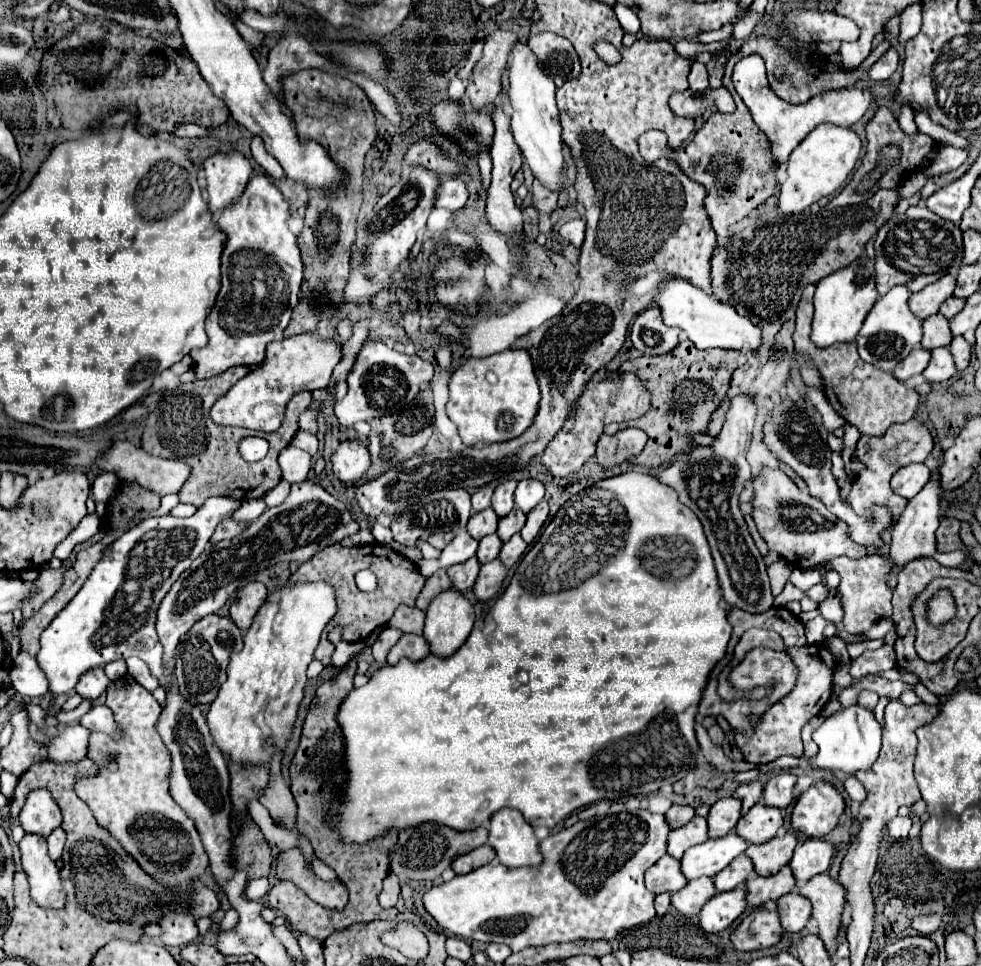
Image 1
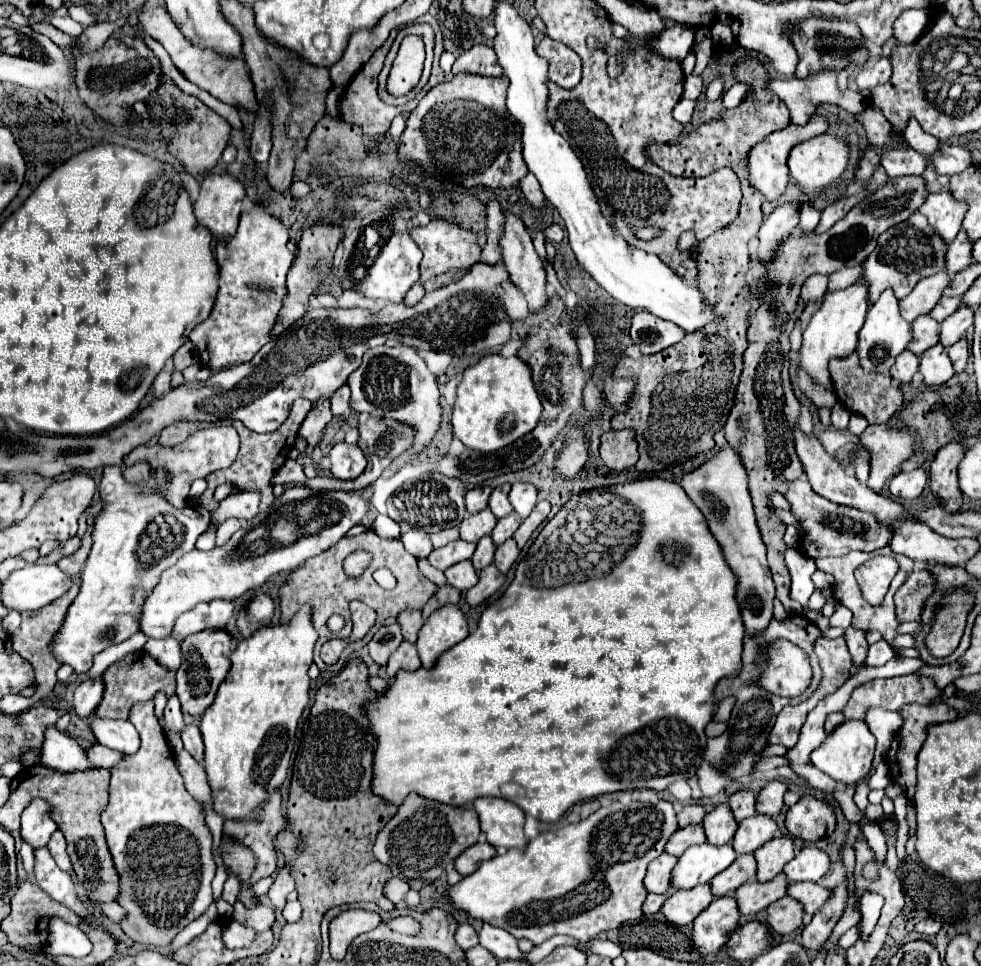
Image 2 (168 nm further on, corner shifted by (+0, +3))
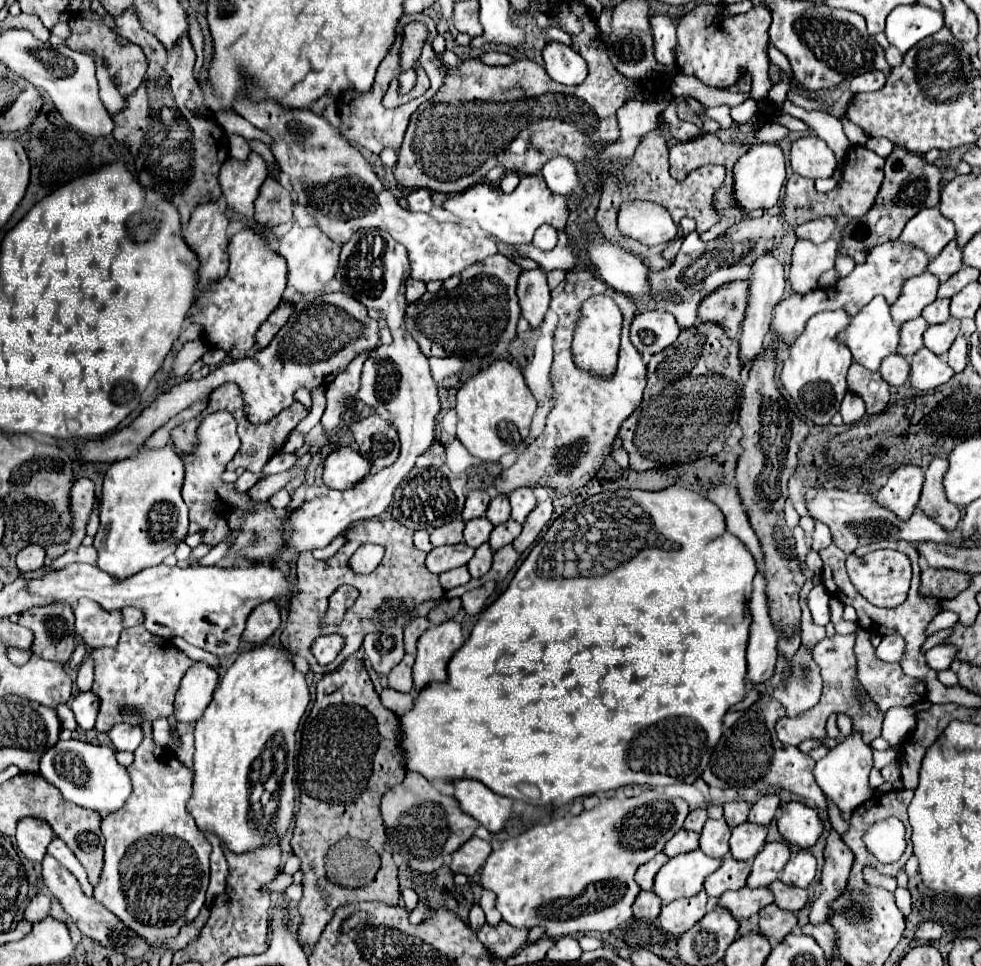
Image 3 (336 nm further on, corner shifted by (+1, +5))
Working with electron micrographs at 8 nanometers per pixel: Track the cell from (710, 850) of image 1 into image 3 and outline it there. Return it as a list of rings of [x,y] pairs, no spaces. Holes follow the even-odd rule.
[[[701,849],[669,859],[655,877],[653,891],[661,897],[663,905],[681,897],[693,897],[703,889],[707,875],[717,871],[723,859],[705,855]]]

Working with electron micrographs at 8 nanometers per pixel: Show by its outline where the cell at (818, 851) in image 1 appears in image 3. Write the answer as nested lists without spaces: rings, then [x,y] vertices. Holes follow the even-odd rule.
[[[801,849],[783,867],[781,881],[787,885],[795,885],[795,887],[809,887],[815,873],[817,873],[817,859],[807,849]]]

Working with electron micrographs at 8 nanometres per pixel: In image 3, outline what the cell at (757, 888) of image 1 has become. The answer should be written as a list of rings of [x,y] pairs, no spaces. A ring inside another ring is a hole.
[[[741,887],[739,891],[727,891],[721,895],[719,905],[727,907],[733,917],[739,919],[747,919],[755,913],[759,913],[765,905],[773,903],[773,893],[769,887],[763,889],[751,889],[751,887]]]

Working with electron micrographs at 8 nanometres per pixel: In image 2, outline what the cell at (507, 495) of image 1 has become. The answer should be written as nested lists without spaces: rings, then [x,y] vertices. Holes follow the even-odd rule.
[[[504,483],[504,485],[496,487],[496,489],[492,491],[492,495],[490,495],[488,507],[490,507],[492,513],[496,515],[496,519],[506,517],[506,515],[510,515],[510,513],[514,511],[512,505],[510,505],[510,501],[508,501],[508,491],[510,491],[510,483]]]

